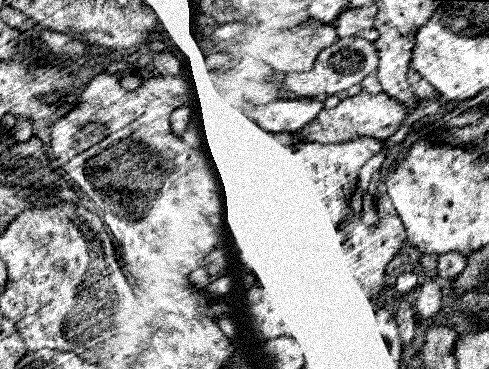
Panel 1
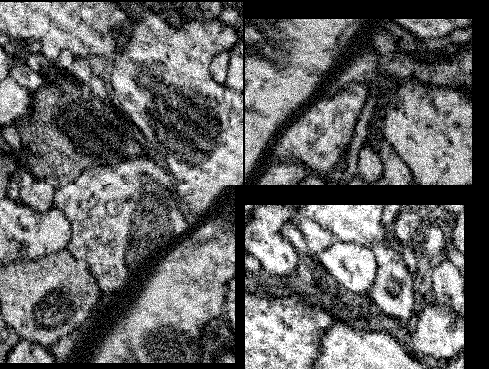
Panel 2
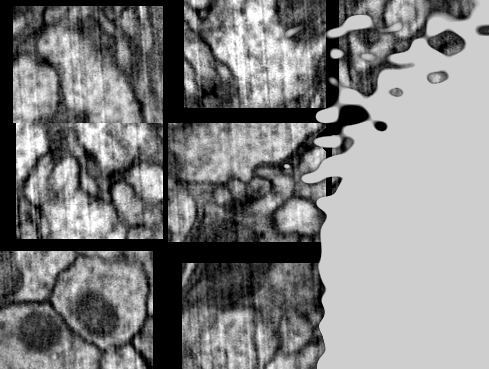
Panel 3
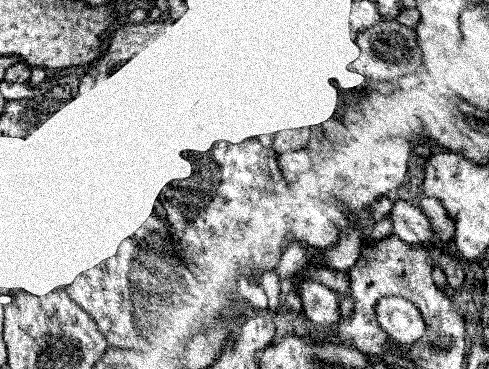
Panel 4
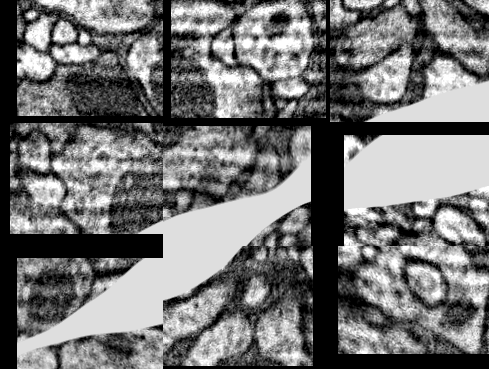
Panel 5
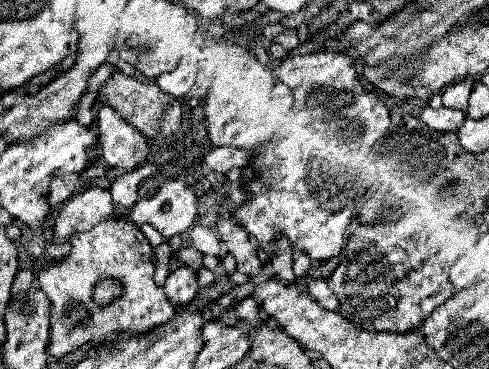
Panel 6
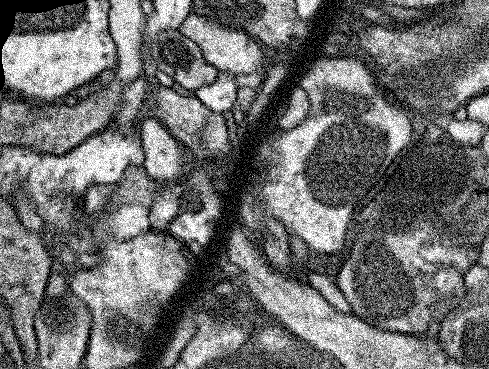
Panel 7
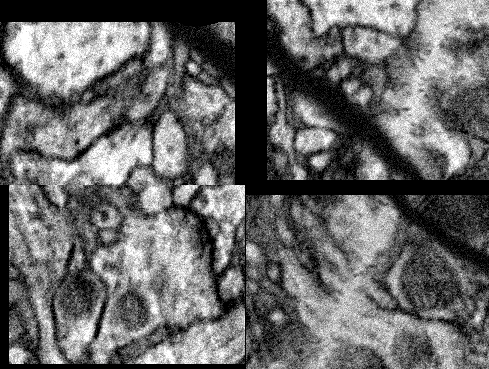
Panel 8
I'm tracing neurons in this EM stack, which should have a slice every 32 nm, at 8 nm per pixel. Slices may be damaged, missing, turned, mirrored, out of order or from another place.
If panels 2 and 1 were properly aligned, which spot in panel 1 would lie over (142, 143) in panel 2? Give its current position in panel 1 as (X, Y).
(79, 194)

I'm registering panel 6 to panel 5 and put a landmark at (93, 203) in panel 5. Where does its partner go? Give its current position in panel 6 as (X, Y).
(418, 288)

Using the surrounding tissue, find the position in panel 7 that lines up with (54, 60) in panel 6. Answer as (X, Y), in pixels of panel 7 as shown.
(92, 70)

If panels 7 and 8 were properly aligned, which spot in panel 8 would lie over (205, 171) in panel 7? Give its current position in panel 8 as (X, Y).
(212, 166)

